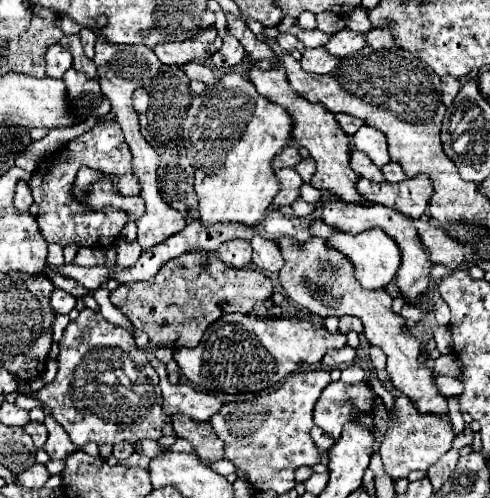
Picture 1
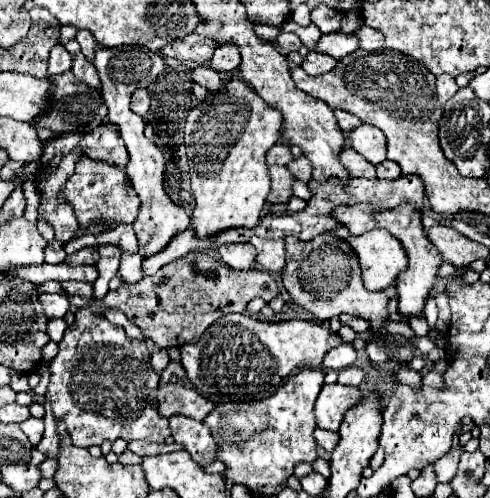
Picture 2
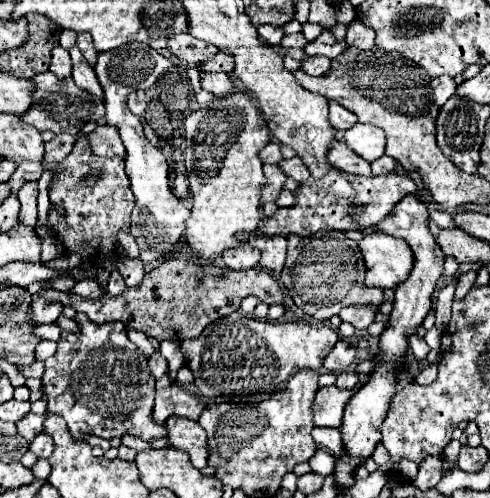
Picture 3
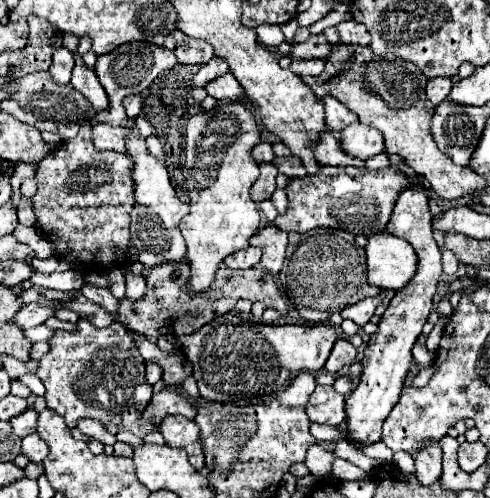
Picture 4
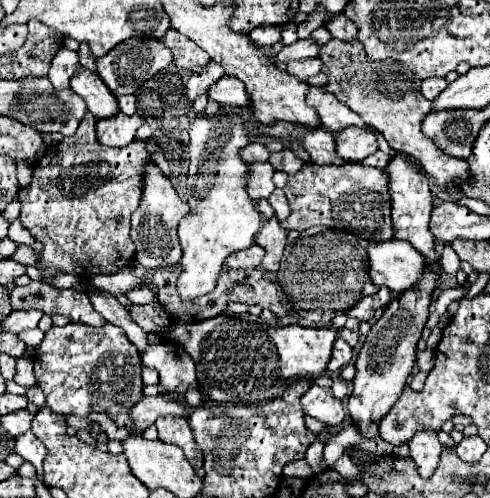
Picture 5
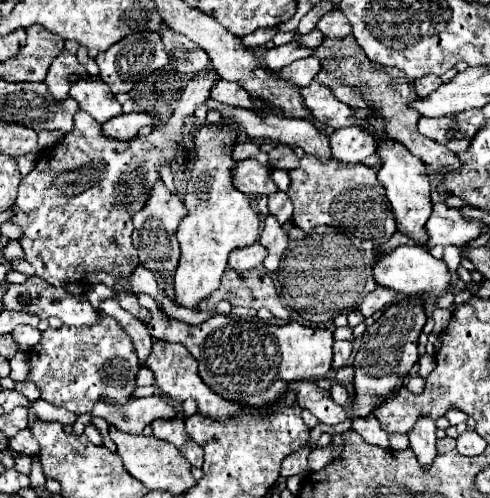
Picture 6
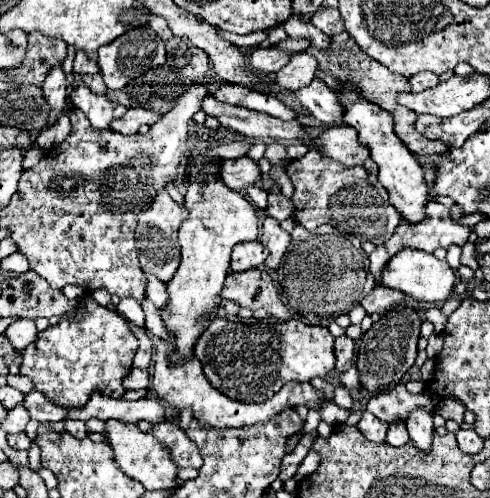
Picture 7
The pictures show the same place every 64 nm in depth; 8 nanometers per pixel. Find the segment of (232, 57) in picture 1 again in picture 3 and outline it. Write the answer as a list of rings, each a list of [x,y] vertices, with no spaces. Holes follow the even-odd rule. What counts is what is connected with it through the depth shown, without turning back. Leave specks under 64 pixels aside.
[[[218,52],[212,60],[208,60],[208,62],[200,68],[200,72],[202,72],[202,74],[212,74],[212,72],[226,72],[226,74],[230,74],[232,68],[234,68],[232,56],[224,54],[224,52]]]

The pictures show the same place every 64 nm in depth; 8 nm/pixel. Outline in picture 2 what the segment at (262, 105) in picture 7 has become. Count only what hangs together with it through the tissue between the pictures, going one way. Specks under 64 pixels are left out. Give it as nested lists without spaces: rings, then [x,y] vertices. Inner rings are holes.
[[[196,66],[194,68],[194,80],[200,86],[204,86],[204,88],[208,88],[212,92],[224,88],[224,84],[226,84],[224,78],[222,78],[222,74],[216,72],[216,70],[212,70],[212,68],[208,68],[208,66]]]

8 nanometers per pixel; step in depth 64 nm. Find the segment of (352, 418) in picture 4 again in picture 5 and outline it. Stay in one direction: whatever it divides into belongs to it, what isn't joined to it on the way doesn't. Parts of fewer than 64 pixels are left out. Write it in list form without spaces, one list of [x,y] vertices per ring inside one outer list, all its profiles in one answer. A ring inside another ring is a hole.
[[[396,152],[396,156],[392,156],[388,166],[384,168],[384,174],[388,176],[388,194],[392,196],[394,236],[410,242],[428,260],[438,262],[438,256],[434,252],[432,232],[428,230],[428,220],[430,220],[430,212],[432,212],[432,194],[430,194],[430,186],[428,186],[428,176],[424,174],[422,166],[414,158],[408,158],[408,154]],[[436,274],[424,276],[420,284],[408,292],[402,292],[394,298],[388,308],[384,310],[382,318],[370,328],[364,338],[364,346],[356,358],[356,376],[354,376],[354,390],[348,400],[348,412],[358,428],[368,436],[378,436],[378,422],[388,408],[400,398],[406,378],[410,376],[416,364],[416,344],[428,320],[428,306],[432,290],[436,288]]]

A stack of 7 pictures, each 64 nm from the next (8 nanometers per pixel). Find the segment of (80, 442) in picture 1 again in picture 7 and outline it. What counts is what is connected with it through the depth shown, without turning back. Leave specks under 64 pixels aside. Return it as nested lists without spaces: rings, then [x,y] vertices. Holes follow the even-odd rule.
[[[90,294],[80,296],[78,302],[74,318],[60,316],[58,324],[38,332],[38,338],[20,352],[20,374],[28,376],[48,400],[64,408],[84,404],[92,392],[122,398],[122,378],[132,368],[132,356],[138,348],[138,338],[124,316],[100,306]]]

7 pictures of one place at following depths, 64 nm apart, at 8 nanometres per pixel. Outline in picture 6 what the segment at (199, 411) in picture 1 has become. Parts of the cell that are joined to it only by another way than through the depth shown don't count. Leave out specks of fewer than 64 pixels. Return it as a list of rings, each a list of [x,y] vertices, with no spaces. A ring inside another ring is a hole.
[[[154,394],[148,398],[128,400],[126,404],[110,404],[106,400],[96,400],[92,416],[104,418],[108,424],[132,434],[140,434],[146,424],[152,424],[156,418],[168,420],[176,414],[176,408],[168,404],[162,396]]]

